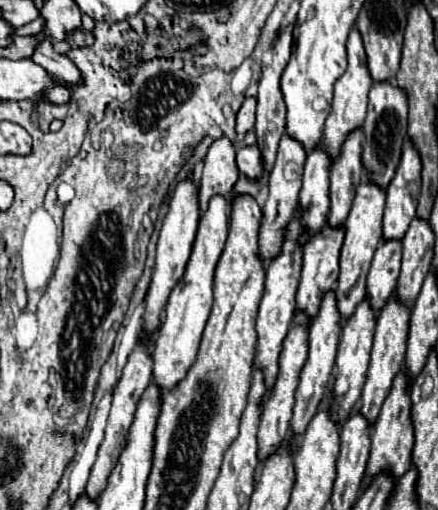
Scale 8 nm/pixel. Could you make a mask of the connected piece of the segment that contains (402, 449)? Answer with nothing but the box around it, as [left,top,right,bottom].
[361,366,415,490]

